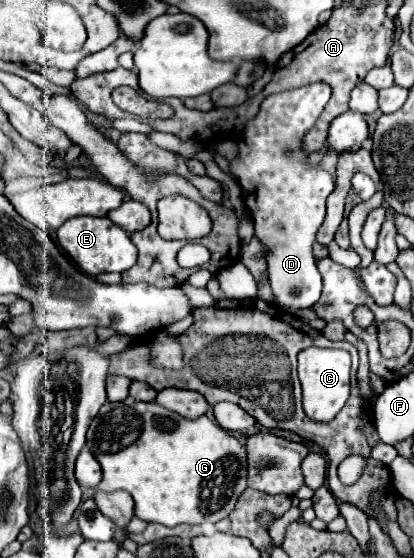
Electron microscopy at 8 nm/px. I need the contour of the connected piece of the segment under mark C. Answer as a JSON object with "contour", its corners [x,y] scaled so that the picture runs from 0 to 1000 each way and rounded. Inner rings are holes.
{"contour":[[[739,624],[720,634],[720,677],[739,746],[758,756],[807,753],[845,710],[845,634],[807,624]]]}

